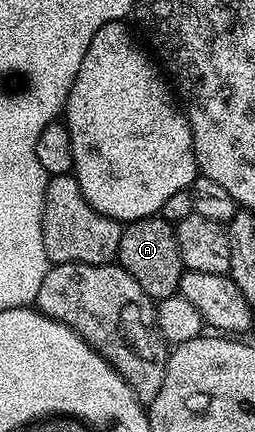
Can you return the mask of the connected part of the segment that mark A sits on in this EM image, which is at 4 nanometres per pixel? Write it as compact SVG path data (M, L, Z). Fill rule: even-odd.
M160 214L142 220L130 220L122 227L116 263L127 270L127 274L131 274L131 278L135 278L135 282L139 282L139 286L143 286L143 290L155 302L178 295L179 278L186 271L179 254L177 229Z

